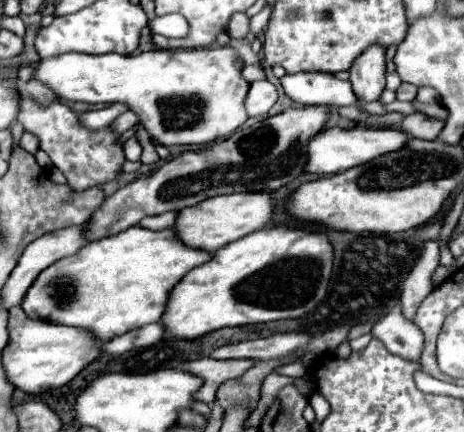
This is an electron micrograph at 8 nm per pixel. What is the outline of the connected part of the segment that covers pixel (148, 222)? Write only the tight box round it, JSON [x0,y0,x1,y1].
[141,212,179,230]

